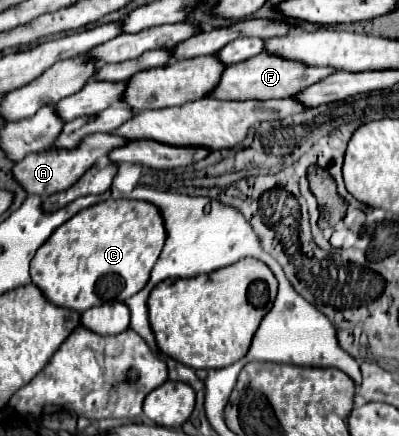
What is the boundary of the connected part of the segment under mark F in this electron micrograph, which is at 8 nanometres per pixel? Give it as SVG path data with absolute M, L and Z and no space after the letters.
M261 52L259 56L253 56L251 60L243 60L243 64L227 66L223 72L223 78L221 78L219 86L213 90L211 98L219 98L219 100L285 98L285 96L303 92L303 88L309 88L311 84L327 78L333 72L335 72L333 68L309 68L307 64L299 64L297 60L287 60L287 58L275 56L271 52Z

